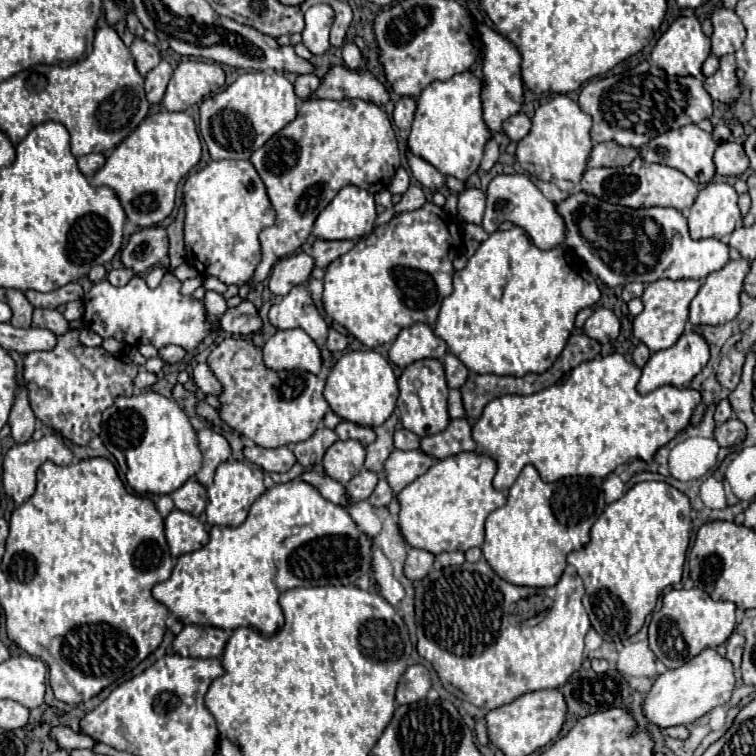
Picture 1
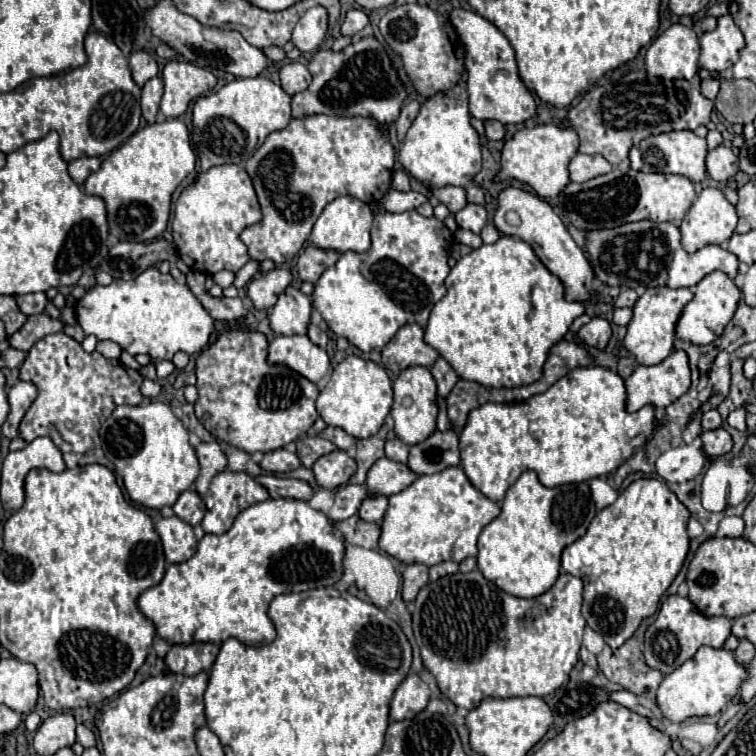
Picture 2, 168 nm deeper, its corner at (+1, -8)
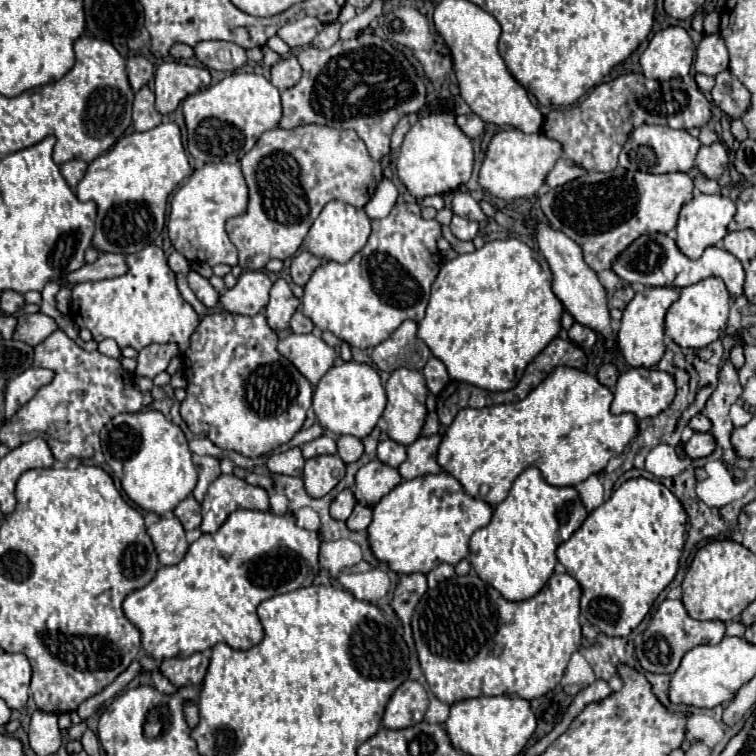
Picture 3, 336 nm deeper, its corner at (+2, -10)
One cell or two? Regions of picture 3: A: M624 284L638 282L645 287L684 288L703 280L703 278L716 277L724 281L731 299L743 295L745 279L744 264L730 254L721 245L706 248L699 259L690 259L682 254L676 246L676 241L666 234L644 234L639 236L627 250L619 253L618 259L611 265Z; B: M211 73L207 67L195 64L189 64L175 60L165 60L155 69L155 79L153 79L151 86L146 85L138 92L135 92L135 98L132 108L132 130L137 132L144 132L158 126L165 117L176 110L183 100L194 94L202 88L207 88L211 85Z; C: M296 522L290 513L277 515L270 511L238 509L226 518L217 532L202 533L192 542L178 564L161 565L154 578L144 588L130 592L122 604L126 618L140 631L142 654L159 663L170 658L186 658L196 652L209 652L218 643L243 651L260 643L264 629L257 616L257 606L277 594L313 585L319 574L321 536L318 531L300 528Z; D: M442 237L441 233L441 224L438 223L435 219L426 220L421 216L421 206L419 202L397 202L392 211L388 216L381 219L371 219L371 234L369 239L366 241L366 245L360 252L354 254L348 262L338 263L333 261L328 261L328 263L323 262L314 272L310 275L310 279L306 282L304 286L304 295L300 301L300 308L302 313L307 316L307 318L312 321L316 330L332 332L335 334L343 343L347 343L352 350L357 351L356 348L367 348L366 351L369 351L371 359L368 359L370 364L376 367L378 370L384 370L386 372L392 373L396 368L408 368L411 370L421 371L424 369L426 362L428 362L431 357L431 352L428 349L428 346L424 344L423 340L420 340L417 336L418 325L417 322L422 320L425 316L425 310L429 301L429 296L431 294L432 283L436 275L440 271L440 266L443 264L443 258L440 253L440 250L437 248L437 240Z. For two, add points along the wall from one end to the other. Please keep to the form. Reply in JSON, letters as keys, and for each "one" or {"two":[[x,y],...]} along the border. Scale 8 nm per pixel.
{"A":"one","B":{"two":[[151,85],[154,93],[154,106],[164,117]]},"C":"one","D":{"two":[[416,323],[411,319],[405,319],[389,336],[369,351]]}}

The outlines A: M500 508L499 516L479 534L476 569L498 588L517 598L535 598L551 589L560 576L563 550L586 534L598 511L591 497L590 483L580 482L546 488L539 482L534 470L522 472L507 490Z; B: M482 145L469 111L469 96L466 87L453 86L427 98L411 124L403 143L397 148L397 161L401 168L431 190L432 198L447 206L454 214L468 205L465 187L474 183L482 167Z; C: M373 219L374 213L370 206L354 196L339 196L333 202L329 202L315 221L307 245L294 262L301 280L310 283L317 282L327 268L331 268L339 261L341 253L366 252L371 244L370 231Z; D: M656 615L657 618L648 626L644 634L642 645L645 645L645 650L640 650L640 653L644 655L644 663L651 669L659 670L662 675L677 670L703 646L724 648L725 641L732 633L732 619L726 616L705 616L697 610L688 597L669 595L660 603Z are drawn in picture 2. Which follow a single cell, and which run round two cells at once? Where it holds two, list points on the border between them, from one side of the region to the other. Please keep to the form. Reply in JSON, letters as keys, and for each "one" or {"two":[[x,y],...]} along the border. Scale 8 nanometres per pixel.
{"A":"one","B":{"two":[[464,187],[449,184],[430,189]]},"C":{"two":[[307,244],[334,249],[340,253]]},"D":"one"}

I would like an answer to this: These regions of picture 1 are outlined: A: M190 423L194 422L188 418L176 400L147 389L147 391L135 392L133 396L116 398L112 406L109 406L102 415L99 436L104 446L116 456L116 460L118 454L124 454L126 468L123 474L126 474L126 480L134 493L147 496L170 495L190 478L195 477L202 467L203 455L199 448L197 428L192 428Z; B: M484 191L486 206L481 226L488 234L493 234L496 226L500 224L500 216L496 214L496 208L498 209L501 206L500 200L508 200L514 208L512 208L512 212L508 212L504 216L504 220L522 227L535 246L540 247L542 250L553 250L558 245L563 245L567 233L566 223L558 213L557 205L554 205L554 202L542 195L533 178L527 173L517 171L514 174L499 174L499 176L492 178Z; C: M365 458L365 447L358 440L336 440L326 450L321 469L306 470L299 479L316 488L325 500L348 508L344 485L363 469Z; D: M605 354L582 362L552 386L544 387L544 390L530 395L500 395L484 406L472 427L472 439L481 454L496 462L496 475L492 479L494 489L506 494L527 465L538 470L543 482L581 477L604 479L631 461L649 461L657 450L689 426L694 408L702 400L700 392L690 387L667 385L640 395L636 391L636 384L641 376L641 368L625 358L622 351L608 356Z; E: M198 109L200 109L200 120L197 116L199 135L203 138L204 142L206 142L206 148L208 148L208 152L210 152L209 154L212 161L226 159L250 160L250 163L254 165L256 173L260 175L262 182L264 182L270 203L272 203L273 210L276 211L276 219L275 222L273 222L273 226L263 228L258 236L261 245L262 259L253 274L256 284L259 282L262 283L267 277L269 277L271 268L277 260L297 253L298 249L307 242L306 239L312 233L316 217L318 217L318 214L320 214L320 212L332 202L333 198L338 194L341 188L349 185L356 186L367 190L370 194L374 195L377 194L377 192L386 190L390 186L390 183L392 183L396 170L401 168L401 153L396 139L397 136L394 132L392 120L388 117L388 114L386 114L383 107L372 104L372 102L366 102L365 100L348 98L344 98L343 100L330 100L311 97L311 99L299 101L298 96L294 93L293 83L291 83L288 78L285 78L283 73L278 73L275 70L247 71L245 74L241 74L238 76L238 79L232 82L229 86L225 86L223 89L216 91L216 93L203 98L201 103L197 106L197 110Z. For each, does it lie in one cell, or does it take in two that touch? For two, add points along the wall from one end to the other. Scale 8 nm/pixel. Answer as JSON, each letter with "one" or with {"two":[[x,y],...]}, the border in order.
{"A":"one","B":"one","C":{"two":[[320,469],[332,478],[343,485]]},"D":"one","E":{"two":[[299,101],[295,116],[263,143],[249,159]]}}

